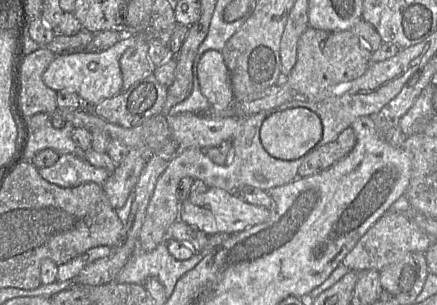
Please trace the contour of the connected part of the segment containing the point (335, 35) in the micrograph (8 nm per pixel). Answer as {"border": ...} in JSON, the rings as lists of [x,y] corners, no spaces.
{"border":[[[360,20],[346,30],[320,30],[312,27],[300,36],[297,43],[296,63],[288,77],[282,80],[295,94],[306,99],[325,99],[335,89],[341,89],[365,73],[372,54],[382,40],[376,29]]]}

